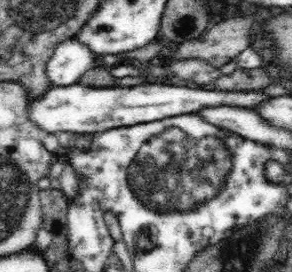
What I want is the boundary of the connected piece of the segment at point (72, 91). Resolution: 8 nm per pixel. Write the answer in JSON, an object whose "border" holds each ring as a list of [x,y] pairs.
{"border":[[[80,83],[67,86],[51,86],[50,89],[28,103],[28,116],[44,133],[70,131],[72,133],[96,134],[114,127],[132,127],[138,123],[160,121],[174,115],[196,113],[206,107],[230,105],[256,111],[256,105],[264,103],[270,96],[256,90],[206,91],[203,87],[188,89],[174,85],[138,85],[138,87],[90,87]]]}

